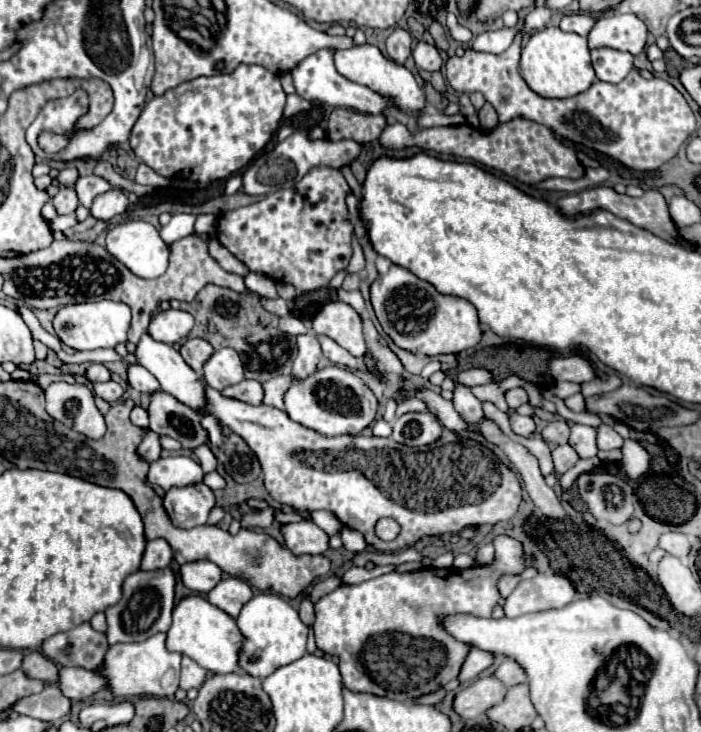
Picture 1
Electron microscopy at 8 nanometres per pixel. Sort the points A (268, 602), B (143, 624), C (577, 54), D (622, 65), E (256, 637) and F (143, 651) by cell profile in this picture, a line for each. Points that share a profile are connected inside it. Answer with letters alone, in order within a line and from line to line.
A E
B
C
D
F

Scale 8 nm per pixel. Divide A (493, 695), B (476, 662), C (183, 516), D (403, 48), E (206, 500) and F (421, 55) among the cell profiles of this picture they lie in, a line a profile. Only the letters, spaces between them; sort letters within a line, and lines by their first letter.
A
B
C E
D
F

